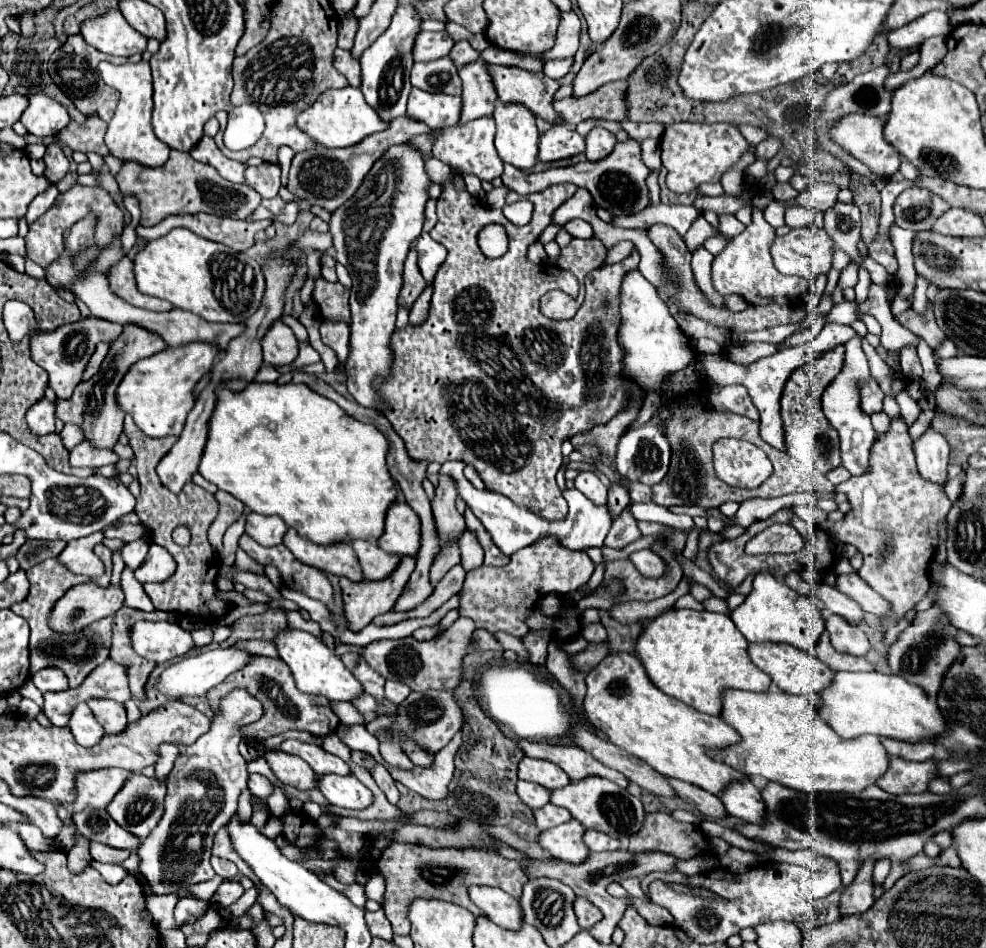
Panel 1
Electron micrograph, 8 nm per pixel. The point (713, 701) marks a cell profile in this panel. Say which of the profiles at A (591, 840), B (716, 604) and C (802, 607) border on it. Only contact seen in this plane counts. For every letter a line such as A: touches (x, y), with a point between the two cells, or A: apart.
A: apart
B: touches (716, 612)
C: touches (738, 630)

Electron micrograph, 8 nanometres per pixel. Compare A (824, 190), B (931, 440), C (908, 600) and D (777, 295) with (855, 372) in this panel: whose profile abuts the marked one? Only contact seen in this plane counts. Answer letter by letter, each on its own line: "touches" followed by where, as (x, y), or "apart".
A: apart
B: apart
C: touches (869, 460)
D: apart

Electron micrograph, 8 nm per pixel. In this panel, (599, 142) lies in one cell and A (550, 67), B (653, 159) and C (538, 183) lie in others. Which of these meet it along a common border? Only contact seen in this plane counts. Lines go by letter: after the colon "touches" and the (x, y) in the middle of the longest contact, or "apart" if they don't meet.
A: apart
B: apart
C: touches (604, 157)

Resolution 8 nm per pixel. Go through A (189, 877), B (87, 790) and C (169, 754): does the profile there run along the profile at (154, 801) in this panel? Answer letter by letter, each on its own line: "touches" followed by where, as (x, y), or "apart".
A: touches (161, 814)
B: touches (118, 791)
C: touches (157, 780)

